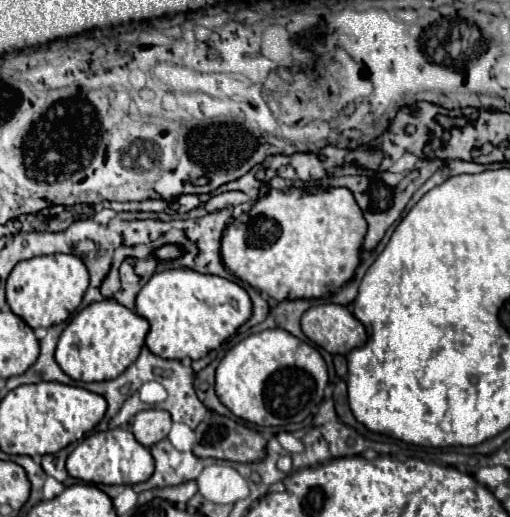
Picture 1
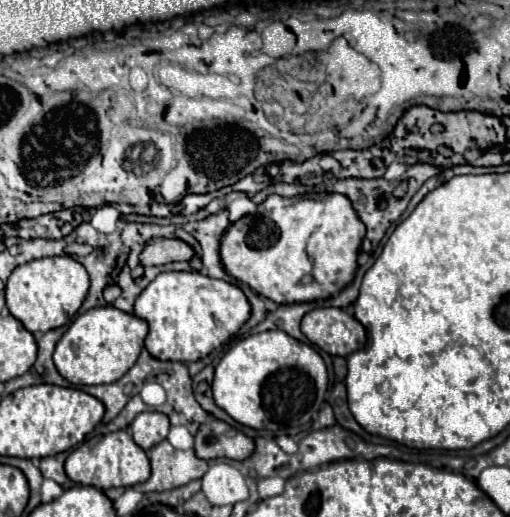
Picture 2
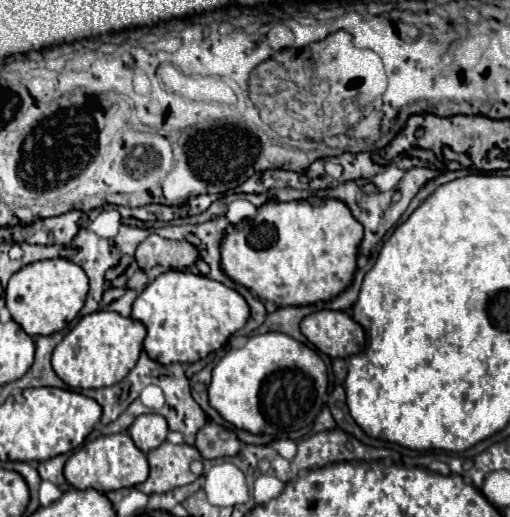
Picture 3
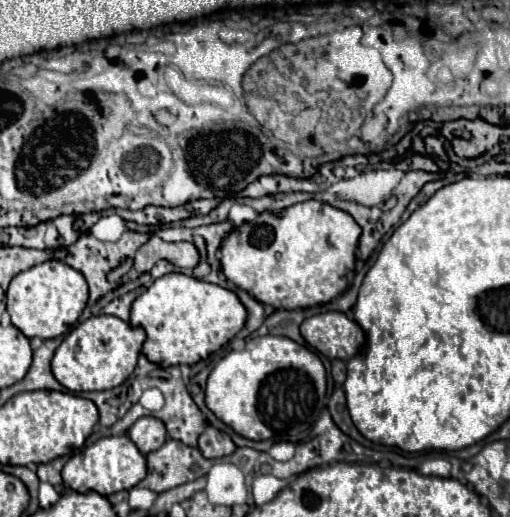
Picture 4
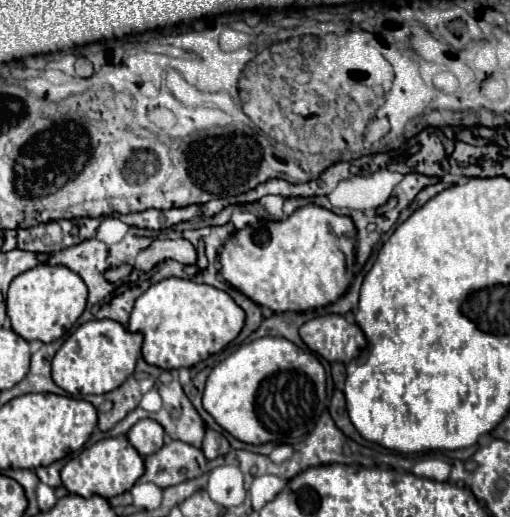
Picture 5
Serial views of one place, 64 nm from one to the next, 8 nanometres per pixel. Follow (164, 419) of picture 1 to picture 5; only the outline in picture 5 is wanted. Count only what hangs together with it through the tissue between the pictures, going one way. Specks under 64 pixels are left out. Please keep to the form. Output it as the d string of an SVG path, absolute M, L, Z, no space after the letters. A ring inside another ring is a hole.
M150 418L136 422L126 436L140 456L156 454L164 446L164 430Z

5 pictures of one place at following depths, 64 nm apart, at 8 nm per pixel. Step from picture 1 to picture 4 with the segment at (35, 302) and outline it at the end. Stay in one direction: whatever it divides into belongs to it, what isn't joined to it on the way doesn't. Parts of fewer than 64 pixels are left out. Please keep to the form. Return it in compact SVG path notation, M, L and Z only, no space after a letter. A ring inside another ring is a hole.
M48 260L30 270L16 274L6 290L6 310L12 318L12 324L26 338L50 340L62 336L78 320L88 300L88 286L84 276L60 260Z

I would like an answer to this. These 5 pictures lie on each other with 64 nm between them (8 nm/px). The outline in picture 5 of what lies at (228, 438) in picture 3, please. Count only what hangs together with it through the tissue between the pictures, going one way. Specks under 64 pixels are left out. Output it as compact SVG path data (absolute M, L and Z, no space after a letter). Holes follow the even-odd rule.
M208 430L206 432L204 442L202 442L202 452L204 452L204 456L208 460L224 456L228 450L230 450L230 444L228 444L228 440L226 440L224 434L220 434L216 430Z

